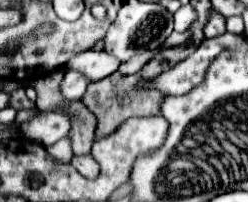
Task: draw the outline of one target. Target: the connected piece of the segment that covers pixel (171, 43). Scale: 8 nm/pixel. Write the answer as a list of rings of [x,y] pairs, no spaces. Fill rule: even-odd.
[[[189,30],[183,33],[176,33],[176,31],[173,31],[171,35],[167,37],[167,39],[165,39],[165,41],[161,44],[161,47],[163,49],[174,47],[174,46],[185,43],[191,38],[192,38],[192,33]]]

